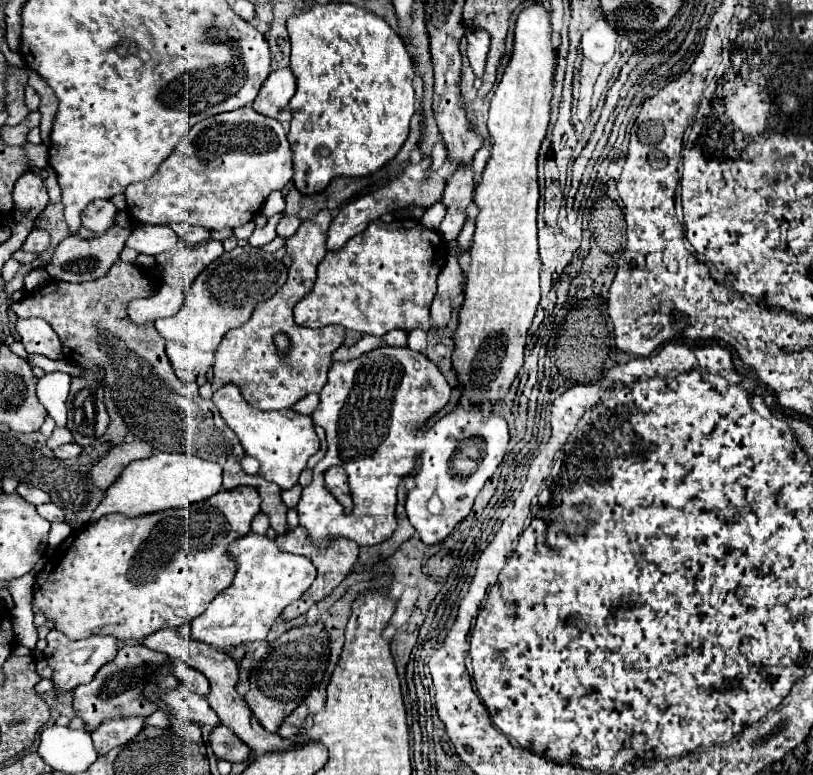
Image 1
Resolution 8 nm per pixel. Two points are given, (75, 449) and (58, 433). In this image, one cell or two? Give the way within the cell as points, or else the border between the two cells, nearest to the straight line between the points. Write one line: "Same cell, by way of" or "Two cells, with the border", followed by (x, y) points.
Two cells, with the border (53, 450), (55, 448), (61, 447), (63, 444), (68, 444), (74, 441)

